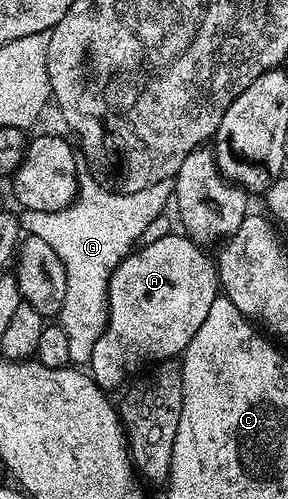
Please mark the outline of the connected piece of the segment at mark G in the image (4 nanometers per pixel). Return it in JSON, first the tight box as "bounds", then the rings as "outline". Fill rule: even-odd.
{"bounds":[20,173,173,363],"outline":[[[82,173],[77,199],[67,208],[59,212],[25,210],[20,215],[20,225],[24,229],[26,226],[29,234],[51,244],[65,269],[65,295],[59,325],[67,332],[70,363],[88,363],[91,348],[95,348],[95,340],[99,340],[109,319],[109,277],[146,237],[145,229],[164,212],[173,197],[172,181],[151,184],[151,188],[143,188],[143,192],[119,194],[112,188],[104,190],[91,175]]]}

